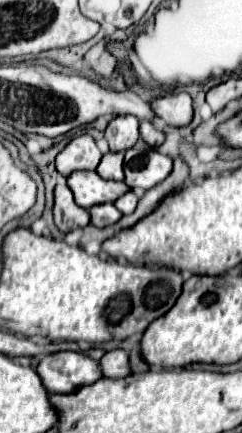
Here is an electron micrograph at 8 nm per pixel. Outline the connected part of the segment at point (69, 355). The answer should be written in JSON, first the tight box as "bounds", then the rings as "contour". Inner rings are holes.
{"bounds":[35,351,103,393],"contour":[[[75,351],[45,355],[35,371],[41,375],[49,393],[77,391],[79,387],[91,385],[103,377],[97,361]]]}

